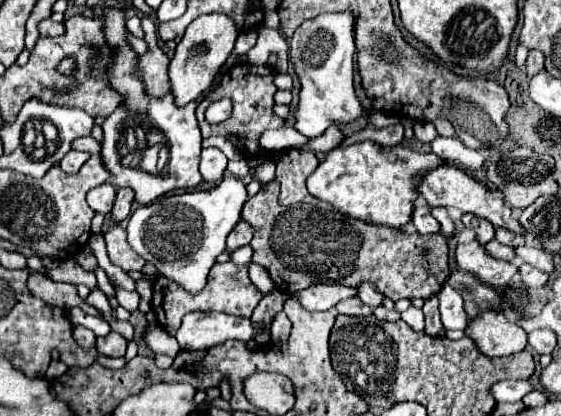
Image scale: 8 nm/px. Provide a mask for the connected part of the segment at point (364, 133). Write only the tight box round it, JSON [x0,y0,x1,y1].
[338,123,404,147]

